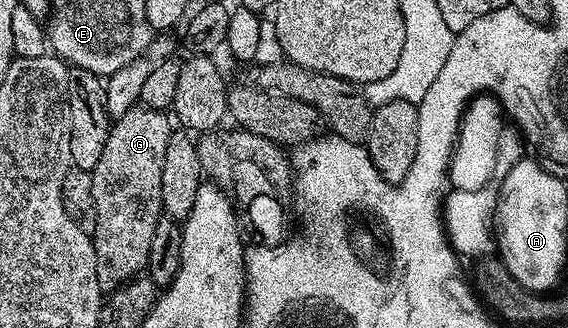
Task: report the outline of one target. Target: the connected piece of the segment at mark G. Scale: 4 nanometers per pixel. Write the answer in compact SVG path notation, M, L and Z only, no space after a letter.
M138 105L127 109L127 113L123 113L123 117L112 120L109 128L109 136L103 145L103 154L99 156L99 161L95 165L95 169L91 175L92 196L95 203L95 229L91 234L93 248L95 249L95 257L97 258L97 276L99 277L99 285L103 289L116 289L122 283L129 282L130 279L136 279L149 266L149 254L151 253L151 237L155 237L155 225L159 216L162 214L161 206L161 190L163 189L163 156L167 150L167 141L171 134L171 119L165 111L156 111L144 105Z

